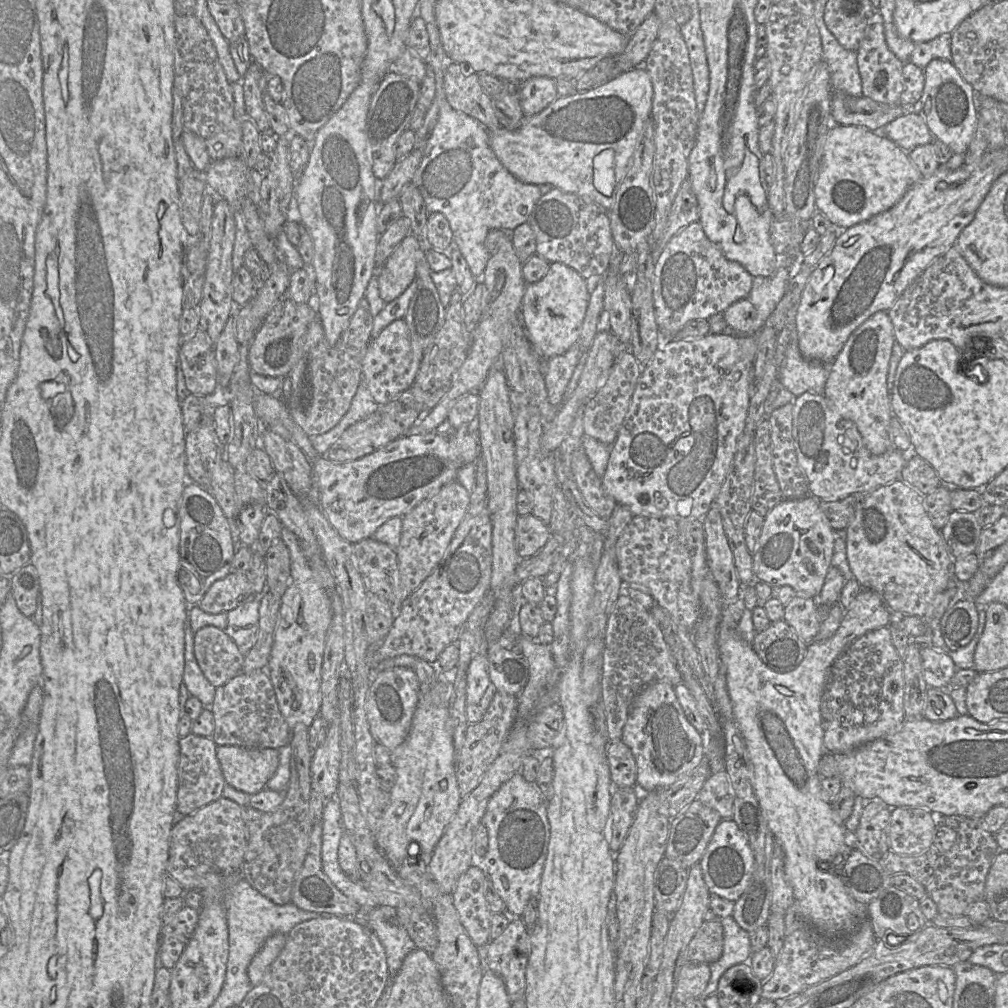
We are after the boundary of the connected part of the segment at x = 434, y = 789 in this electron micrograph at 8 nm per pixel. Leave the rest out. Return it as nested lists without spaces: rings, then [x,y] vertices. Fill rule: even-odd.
[[[437,671],[435,685],[419,697],[408,736],[391,751],[397,779],[390,791],[390,804],[383,813],[375,842],[394,868],[404,865],[410,857],[416,858],[415,861],[422,859],[428,865],[462,800],[456,778],[456,752],[448,710],[453,683],[454,671]],[[414,841],[418,843],[420,853],[409,857],[408,847]]]

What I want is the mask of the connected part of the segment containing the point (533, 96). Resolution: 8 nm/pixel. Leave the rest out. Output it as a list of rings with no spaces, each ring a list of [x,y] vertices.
[[[531,77],[521,87],[520,105],[525,115],[540,113],[559,97],[556,81],[548,77]]]

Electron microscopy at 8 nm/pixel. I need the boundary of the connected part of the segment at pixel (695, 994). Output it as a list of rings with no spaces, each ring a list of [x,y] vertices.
[[[684,962],[678,971],[675,1000],[682,1006],[687,1000],[698,998],[708,985],[710,966],[705,963]]]

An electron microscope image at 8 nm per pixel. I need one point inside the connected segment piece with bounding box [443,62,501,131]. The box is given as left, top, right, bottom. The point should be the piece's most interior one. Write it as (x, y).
(464, 93)

